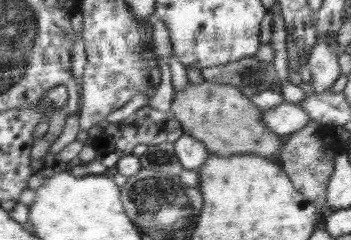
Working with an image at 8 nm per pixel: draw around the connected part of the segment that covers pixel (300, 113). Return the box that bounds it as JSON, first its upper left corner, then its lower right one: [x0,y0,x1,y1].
[262,100,311,137]

